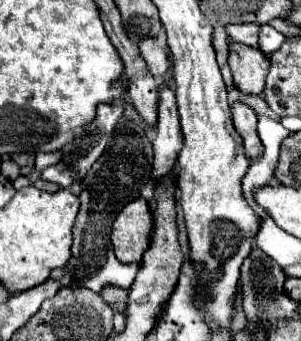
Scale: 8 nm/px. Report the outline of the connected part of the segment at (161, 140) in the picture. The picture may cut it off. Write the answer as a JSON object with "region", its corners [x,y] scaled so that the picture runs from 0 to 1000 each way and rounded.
{"region":[[[558,246],[525,252],[525,370],[518,399],[505,411],[512,428],[512,504],[505,516],[545,516],[578,499],[591,440],[605,434],[605,387],[598,387],[598,346],[585,323],[585,282]]]}

